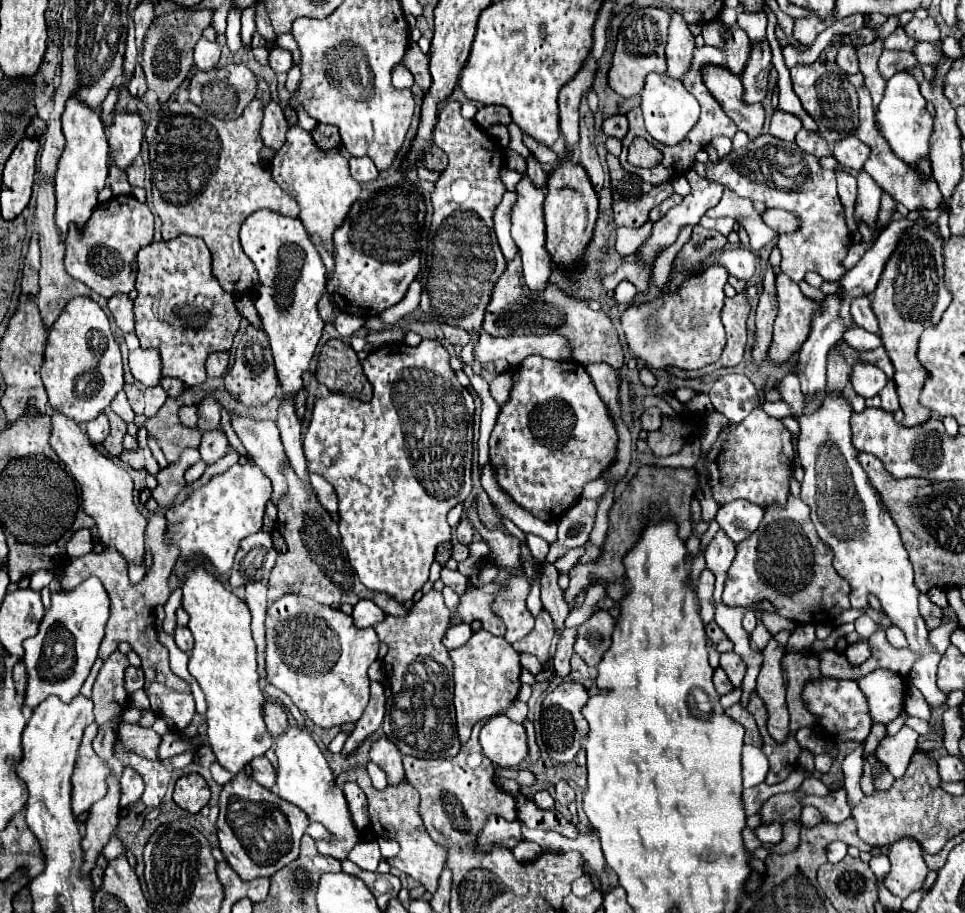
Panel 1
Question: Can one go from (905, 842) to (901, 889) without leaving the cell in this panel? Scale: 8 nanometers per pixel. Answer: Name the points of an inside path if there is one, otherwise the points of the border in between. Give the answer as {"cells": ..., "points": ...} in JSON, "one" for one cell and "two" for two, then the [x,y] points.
{"cells":"one","points":[[900,867]]}

